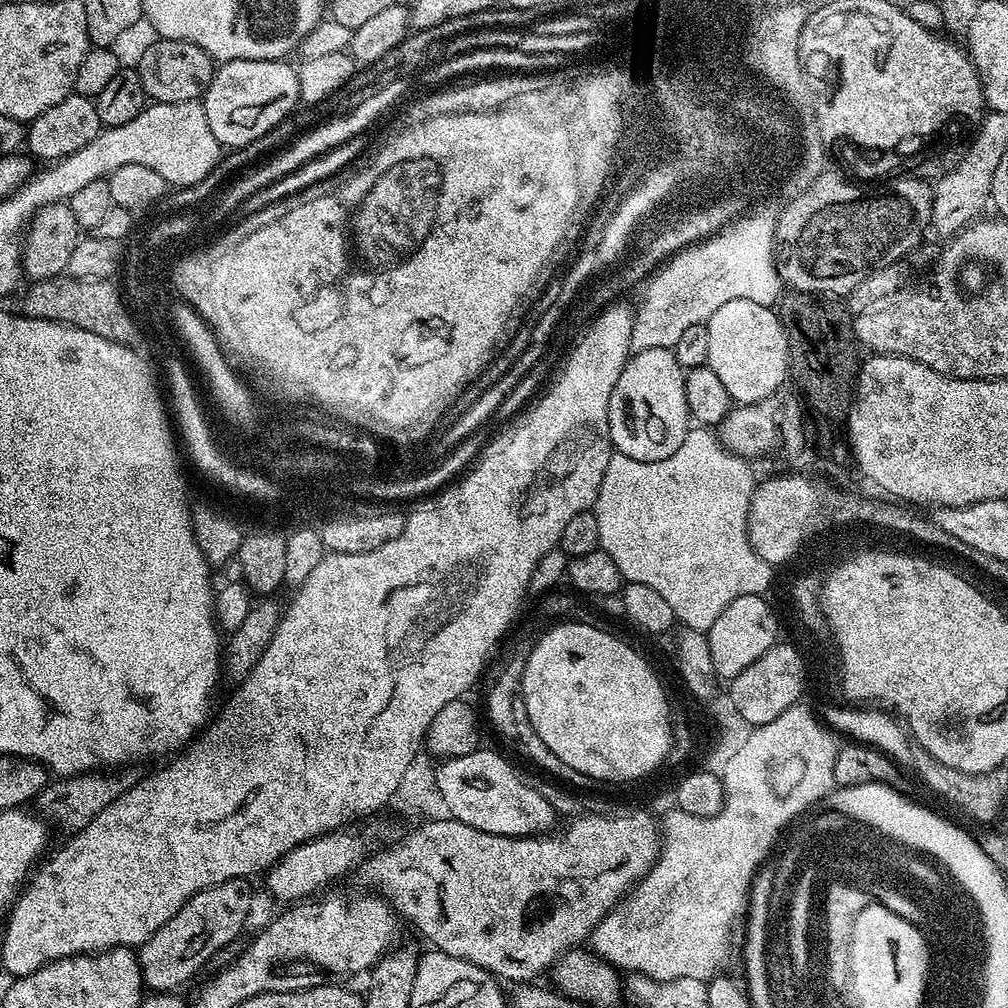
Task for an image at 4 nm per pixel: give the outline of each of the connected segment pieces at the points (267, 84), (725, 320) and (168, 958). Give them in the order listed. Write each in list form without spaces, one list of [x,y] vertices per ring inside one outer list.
[[[287,59],[225,60],[213,71],[202,103],[206,122],[221,146],[228,150],[244,148],[296,111],[301,103],[298,90],[300,74],[288,63]]]
[[[734,298],[710,314],[707,322],[710,334],[710,354],[707,367],[718,374],[726,394],[737,405],[756,403],[767,396],[776,396],[784,379],[790,376],[788,362],[788,335],[779,315],[769,305]]]
[[[247,879],[227,880],[204,888],[166,926],[154,930],[146,943],[139,945],[140,969],[144,974],[144,987],[149,993],[176,992],[191,976],[204,968],[204,963],[215,952],[223,950],[240,936],[248,915],[252,912],[252,888]]]

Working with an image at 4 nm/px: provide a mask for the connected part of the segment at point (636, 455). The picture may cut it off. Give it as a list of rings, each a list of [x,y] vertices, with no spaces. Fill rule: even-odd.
[[[671,348],[642,350],[629,355],[618,382],[610,394],[610,438],[613,449],[642,462],[658,462],[670,458],[690,431],[686,406],[684,373]]]

